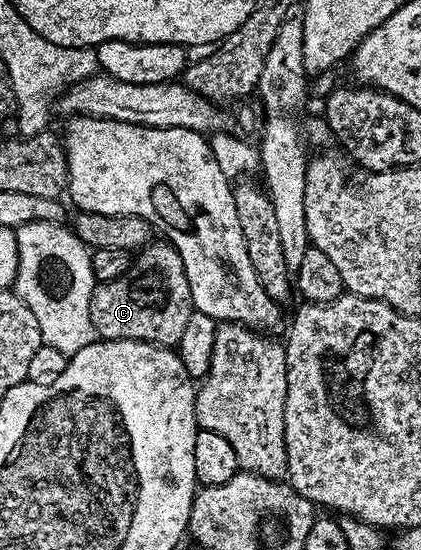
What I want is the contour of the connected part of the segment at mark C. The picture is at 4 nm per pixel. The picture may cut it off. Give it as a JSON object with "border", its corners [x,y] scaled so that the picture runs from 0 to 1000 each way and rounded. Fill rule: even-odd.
{"border":[[[363,438],[354,442],[349,449],[340,451],[340,455],[316,469],[314,487],[306,489],[306,493],[290,496],[290,504],[280,504],[271,511],[230,515],[214,540],[214,584],[223,591],[223,598],[238,616],[306,616],[309,620],[366,624],[375,631],[416,633],[432,620],[432,604],[442,598],[442,584],[451,584],[451,569],[456,564],[461,564],[461,560],[456,542],[451,540],[451,511],[442,511],[442,489],[432,482],[428,456],[411,442],[397,438]]]}

